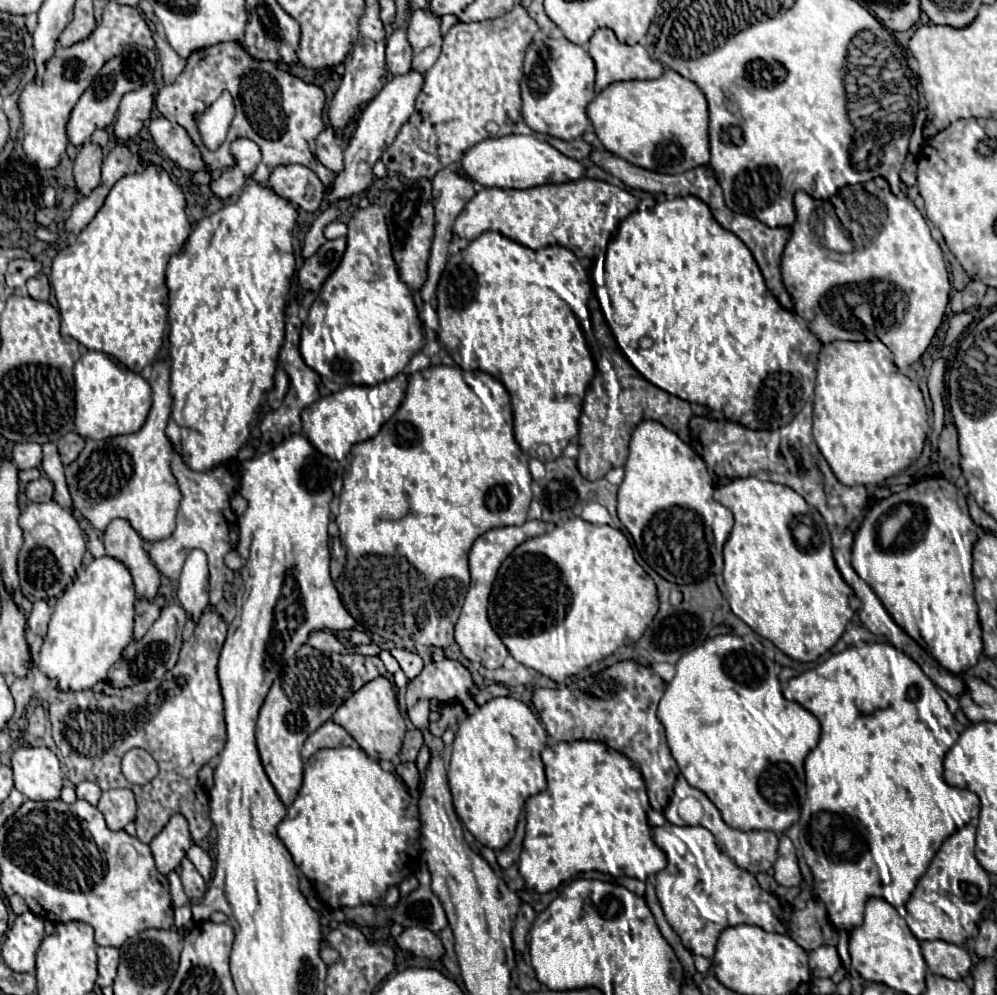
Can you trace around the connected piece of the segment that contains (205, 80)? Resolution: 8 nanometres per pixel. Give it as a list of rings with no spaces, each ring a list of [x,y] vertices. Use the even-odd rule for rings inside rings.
[[[232,41],[232,43],[218,43],[200,51],[194,51],[188,57],[188,63],[184,71],[176,77],[172,85],[164,85],[158,89],[156,97],[156,107],[158,111],[168,119],[184,127],[192,139],[192,143],[198,147],[202,161],[208,165],[210,171],[220,171],[224,167],[234,165],[234,159],[230,155],[230,143],[236,137],[248,137],[254,143],[258,143],[262,151],[262,161],[258,163],[252,179],[258,183],[266,183],[270,177],[270,171],[278,165],[290,165],[290,163],[300,163],[310,167],[320,181],[326,185],[326,189],[332,185],[336,173],[318,163],[318,159],[312,153],[312,145],[316,141],[316,135],[324,129],[322,121],[322,111],[326,103],[326,95],[322,87],[304,83],[300,77],[290,75],[288,71],[278,69],[270,61],[260,61],[260,59],[250,59],[246,55],[246,49]],[[224,91],[230,91],[234,97],[234,107],[236,115],[232,119],[230,131],[226,141],[222,143],[220,149],[208,151],[204,143],[200,141],[198,129],[194,115],[202,113],[210,103],[214,103]]]

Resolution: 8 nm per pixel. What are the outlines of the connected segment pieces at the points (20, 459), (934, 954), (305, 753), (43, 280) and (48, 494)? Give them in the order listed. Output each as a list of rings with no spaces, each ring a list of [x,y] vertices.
[[[18,443],[12,449],[12,461],[18,469],[32,469],[40,467],[42,461],[42,447],[38,443]]]
[[[922,941],[920,947],[932,973],[948,979],[966,979],[970,975],[972,959],[962,947],[946,941]]]
[[[330,719],[306,739],[302,747],[302,759],[306,761],[310,755],[314,755],[324,747],[352,747],[352,745],[356,747],[356,741],[346,733],[346,729]]]
[[[38,273],[38,275],[34,275],[32,279],[28,279],[28,293],[30,293],[32,299],[48,301],[48,297],[50,297],[48,277],[46,277],[44,273]]]
[[[42,475],[40,479],[30,481],[26,485],[28,501],[50,501],[52,499],[52,491],[54,491],[54,487],[52,487],[52,483],[50,483],[50,479],[46,475]]]

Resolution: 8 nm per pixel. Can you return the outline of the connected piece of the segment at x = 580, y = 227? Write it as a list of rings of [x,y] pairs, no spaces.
[[[588,177],[568,183],[538,185],[524,191],[484,187],[456,217],[452,230],[458,237],[472,241],[480,233],[494,229],[530,249],[558,243],[574,251],[574,255],[578,257],[592,257],[606,248],[614,231],[618,229],[618,223],[636,209],[637,203],[638,199],[627,190]]]

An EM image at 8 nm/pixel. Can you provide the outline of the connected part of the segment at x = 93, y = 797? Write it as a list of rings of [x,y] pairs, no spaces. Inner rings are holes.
[[[84,781],[84,783],[76,785],[76,795],[78,795],[78,799],[84,799],[90,805],[96,805],[98,799],[100,799],[100,795],[102,795],[102,791],[100,791],[100,787],[96,783]]]

